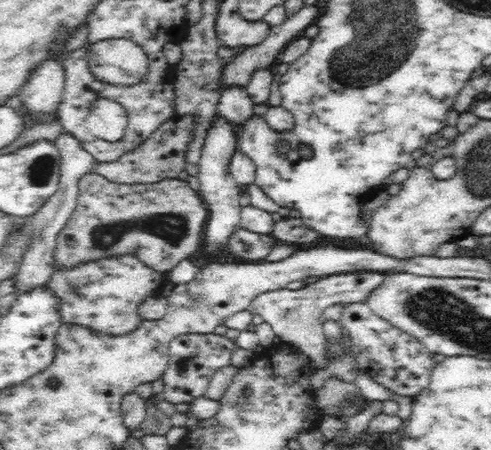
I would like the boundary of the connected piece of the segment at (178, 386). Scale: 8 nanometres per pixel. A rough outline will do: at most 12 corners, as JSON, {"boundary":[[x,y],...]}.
{"boundary":[[181,335],[169,345],[164,399],[206,394],[237,345],[226,336]]}

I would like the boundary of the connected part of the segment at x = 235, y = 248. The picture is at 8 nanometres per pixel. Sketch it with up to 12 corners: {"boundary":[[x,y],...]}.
{"boundary":[[242,227],[232,232],[229,250],[245,262],[258,263],[278,240]]}

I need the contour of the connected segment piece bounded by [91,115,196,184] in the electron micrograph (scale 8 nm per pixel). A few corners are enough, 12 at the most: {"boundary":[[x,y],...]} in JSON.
{"boundary":[[194,115],[164,121],[135,149],[91,172],[120,184],[184,171]]}

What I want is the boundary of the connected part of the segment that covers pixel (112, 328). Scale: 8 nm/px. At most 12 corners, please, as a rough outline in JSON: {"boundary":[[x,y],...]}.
{"boundary":[[134,253],[55,269],[60,321],[110,336],[167,274]]}

